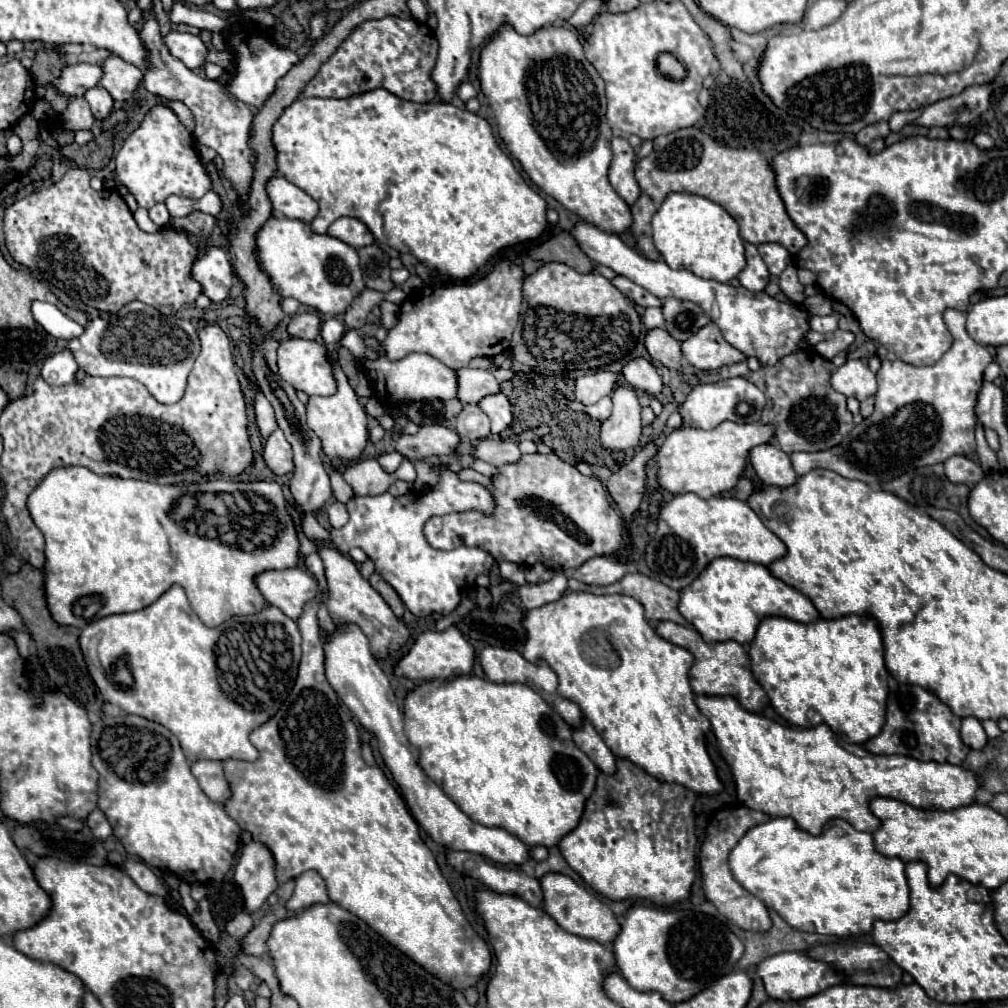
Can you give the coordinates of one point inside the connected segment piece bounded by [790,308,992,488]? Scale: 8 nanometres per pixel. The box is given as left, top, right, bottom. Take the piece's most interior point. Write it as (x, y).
(929, 411)

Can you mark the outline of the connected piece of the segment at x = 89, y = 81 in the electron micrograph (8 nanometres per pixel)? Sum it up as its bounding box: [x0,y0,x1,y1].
[54,64,102,96]

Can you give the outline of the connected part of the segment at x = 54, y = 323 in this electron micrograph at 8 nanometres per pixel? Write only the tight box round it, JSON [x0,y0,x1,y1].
[32,302,84,340]

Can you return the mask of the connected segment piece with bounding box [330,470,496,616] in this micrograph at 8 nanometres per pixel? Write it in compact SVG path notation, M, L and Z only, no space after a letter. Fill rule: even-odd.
M446 470L440 474L440 482L426 492L408 492L404 496L392 496L384 492L380 496L354 496L346 508L350 520L342 528L330 528L332 544L348 554L350 548L362 548L368 558L376 564L376 572L400 594L404 606L416 616L428 614L450 614L462 596L462 588L474 588L478 574L488 574L494 566L492 554L480 548L460 546L448 552L434 550L426 536L424 524L432 516L444 516L450 512L468 512L480 508L482 514L494 510L492 492L476 482L464 482L456 472Z

